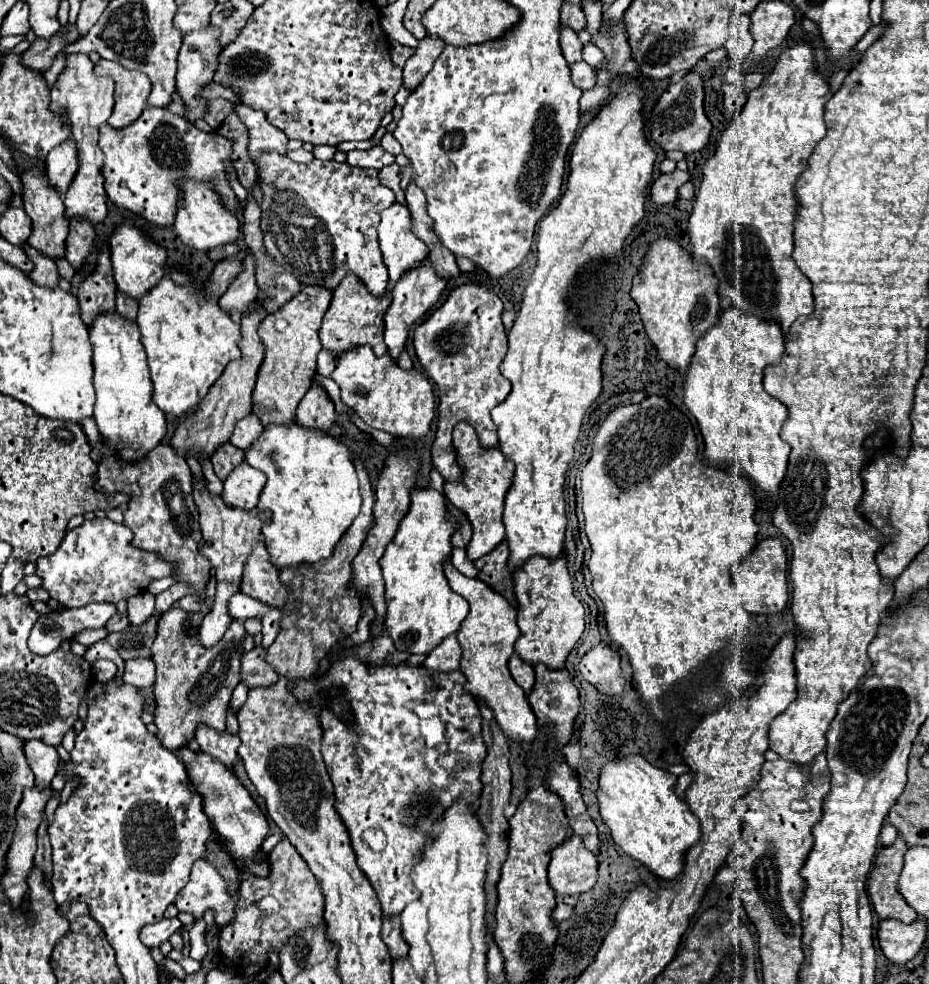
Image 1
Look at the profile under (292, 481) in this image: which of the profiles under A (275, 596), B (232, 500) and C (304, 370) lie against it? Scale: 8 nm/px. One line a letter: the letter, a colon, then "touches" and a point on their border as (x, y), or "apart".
A: touches (268, 556)
B: touches (264, 476)
C: touches (279, 425)

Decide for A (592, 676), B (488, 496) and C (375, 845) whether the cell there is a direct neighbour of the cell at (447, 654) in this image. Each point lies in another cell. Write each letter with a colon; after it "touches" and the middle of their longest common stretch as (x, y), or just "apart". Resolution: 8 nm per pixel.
A: apart
B: apart
C: touches (438, 671)

